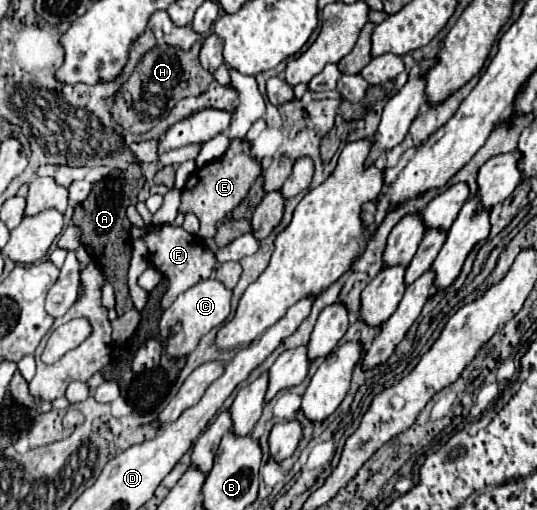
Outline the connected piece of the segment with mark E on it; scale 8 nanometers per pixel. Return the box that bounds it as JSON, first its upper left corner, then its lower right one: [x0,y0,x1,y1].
[179,139,261,239]

